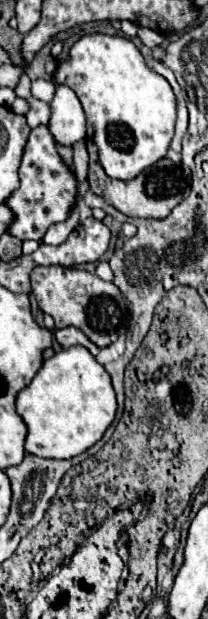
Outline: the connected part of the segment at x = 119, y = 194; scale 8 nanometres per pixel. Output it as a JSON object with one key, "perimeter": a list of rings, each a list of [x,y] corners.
{"perimeter":[[[86,140],[86,146],[88,146],[88,152],[90,152],[90,172],[88,172],[90,190],[96,196],[104,198],[108,204],[112,204],[122,214],[132,216],[132,218],[134,216],[140,216],[140,218],[166,218],[172,212],[172,208],[184,200],[184,194],[186,194],[186,190],[190,186],[188,176],[182,172],[180,166],[172,164],[168,158],[156,162],[154,166],[150,166],[148,170],[144,170],[136,178],[124,182],[124,180],[108,178],[104,174],[104,168],[98,162],[96,144],[92,140]]]}

